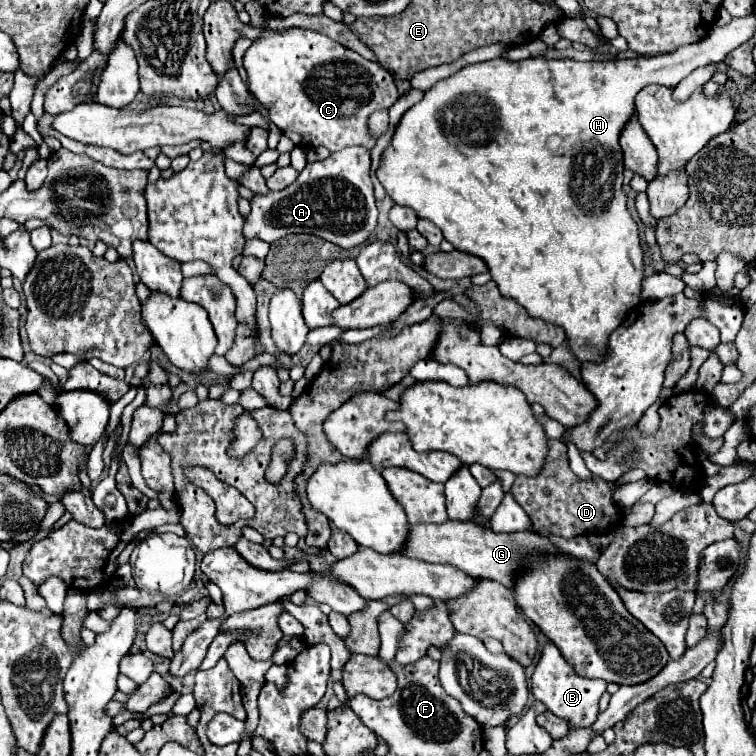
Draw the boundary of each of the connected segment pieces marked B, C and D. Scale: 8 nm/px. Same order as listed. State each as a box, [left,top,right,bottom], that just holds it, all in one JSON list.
[[532,643,606,727],[244,29,400,151],[512,439,622,539]]

